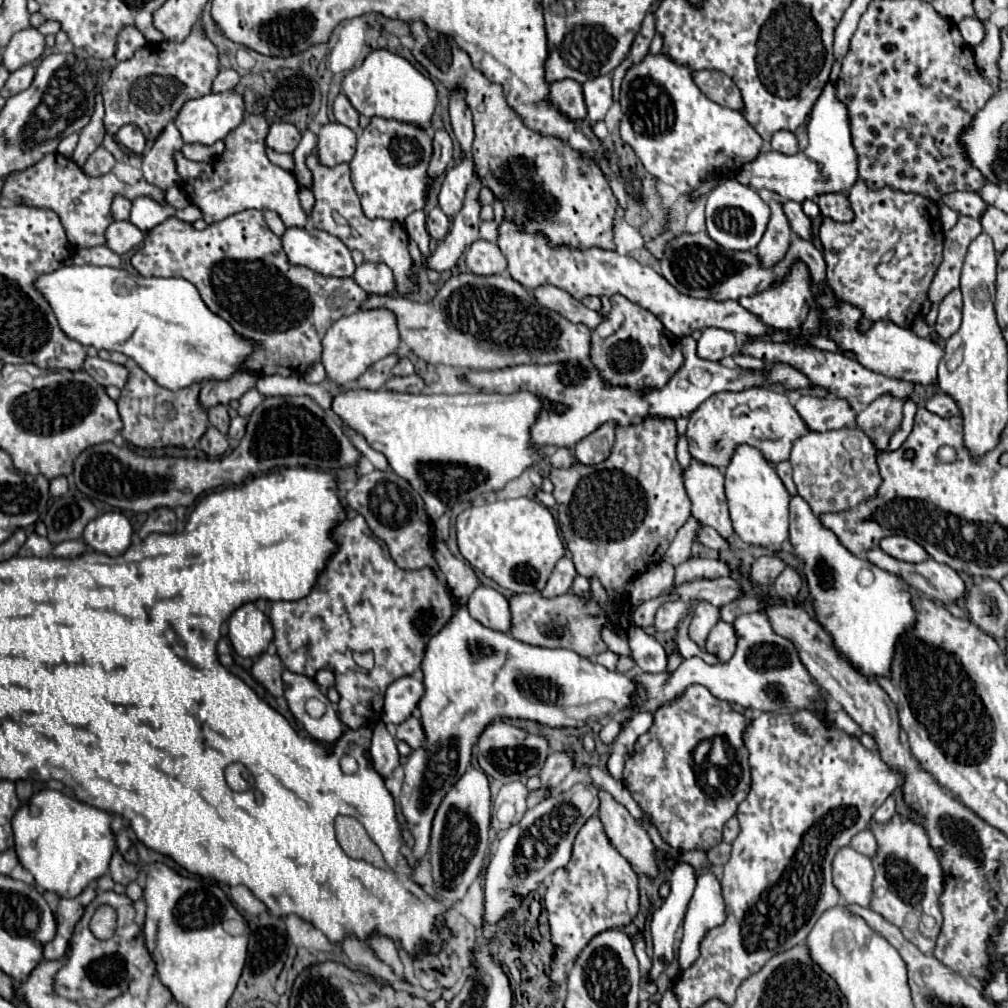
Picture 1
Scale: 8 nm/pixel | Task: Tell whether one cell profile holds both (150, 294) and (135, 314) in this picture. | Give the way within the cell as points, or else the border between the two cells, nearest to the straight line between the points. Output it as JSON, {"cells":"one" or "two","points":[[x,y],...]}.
{"cells":"one","points":[[143,304]]}

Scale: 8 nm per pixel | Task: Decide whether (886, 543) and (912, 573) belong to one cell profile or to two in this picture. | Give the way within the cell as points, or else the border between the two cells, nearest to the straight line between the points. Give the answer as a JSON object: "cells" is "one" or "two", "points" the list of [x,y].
{"cells":"two","points":[[879,547],[886,554],[892,556],[892,558],[903,560],[904,562],[920,563],[929,557]]}

